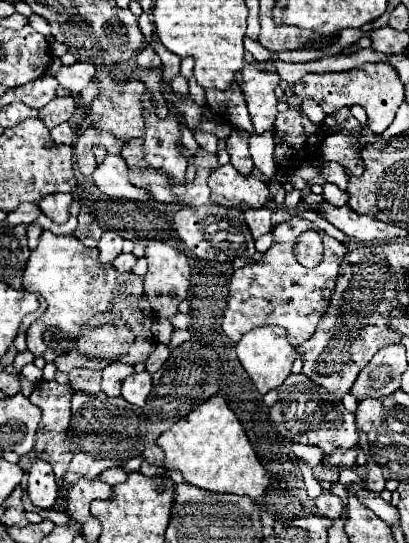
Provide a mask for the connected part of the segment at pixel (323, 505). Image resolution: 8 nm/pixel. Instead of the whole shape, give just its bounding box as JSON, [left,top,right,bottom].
[314,493,344,521]

